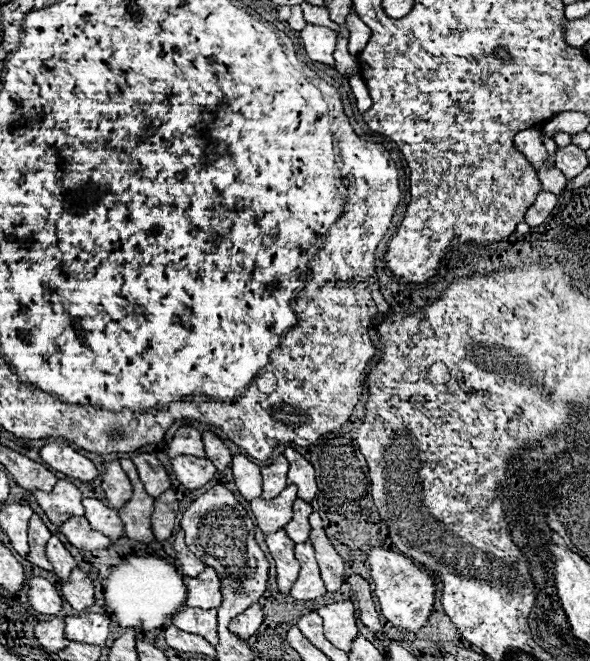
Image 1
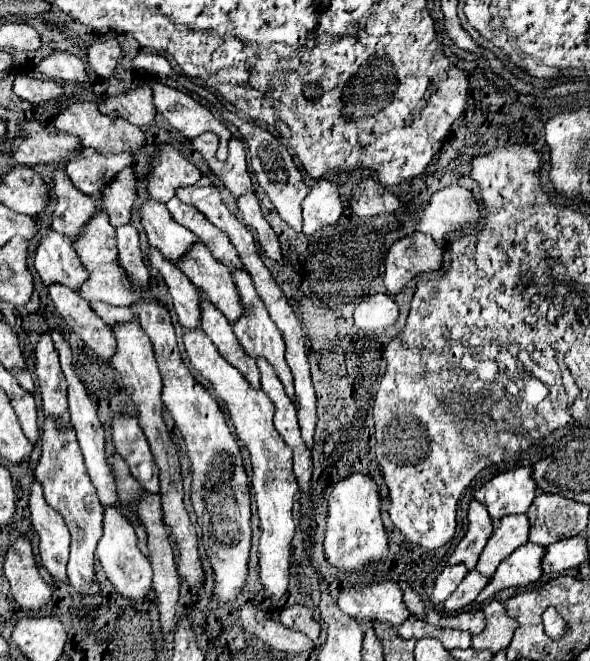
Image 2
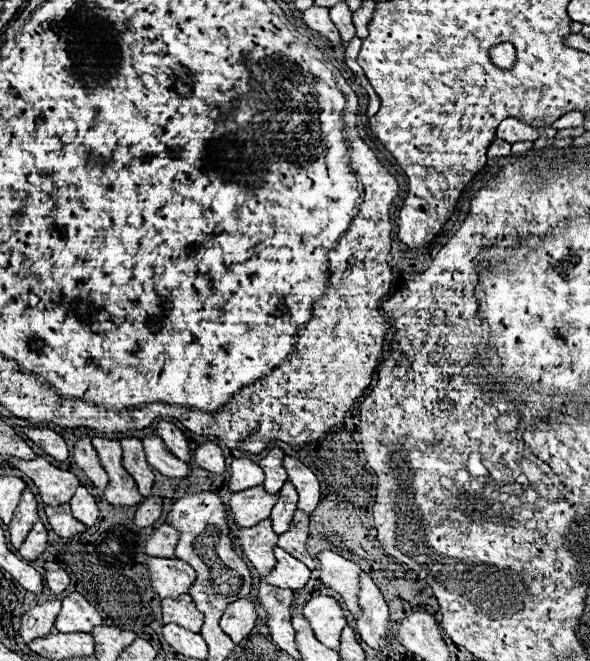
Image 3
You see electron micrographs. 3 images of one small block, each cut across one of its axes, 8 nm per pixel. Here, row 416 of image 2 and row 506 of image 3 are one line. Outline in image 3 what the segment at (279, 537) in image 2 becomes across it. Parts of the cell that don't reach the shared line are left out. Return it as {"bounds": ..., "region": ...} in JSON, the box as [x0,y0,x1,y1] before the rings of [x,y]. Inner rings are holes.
{"bounds":[230,486,278,528],"region":[[[254,486],[242,492],[234,492],[230,496],[230,508],[234,514],[234,522],[242,528],[252,528],[264,518],[270,518],[270,510],[276,504],[278,496],[268,494],[262,486]]]}

